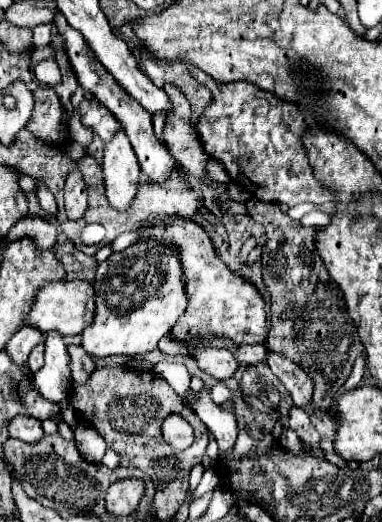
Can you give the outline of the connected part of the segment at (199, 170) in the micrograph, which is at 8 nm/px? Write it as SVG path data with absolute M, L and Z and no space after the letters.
M164 85L164 91L172 103L162 131L164 145L188 173L202 177L206 175L206 163L210 157L204 153L194 129L190 127L190 103L178 87Z

